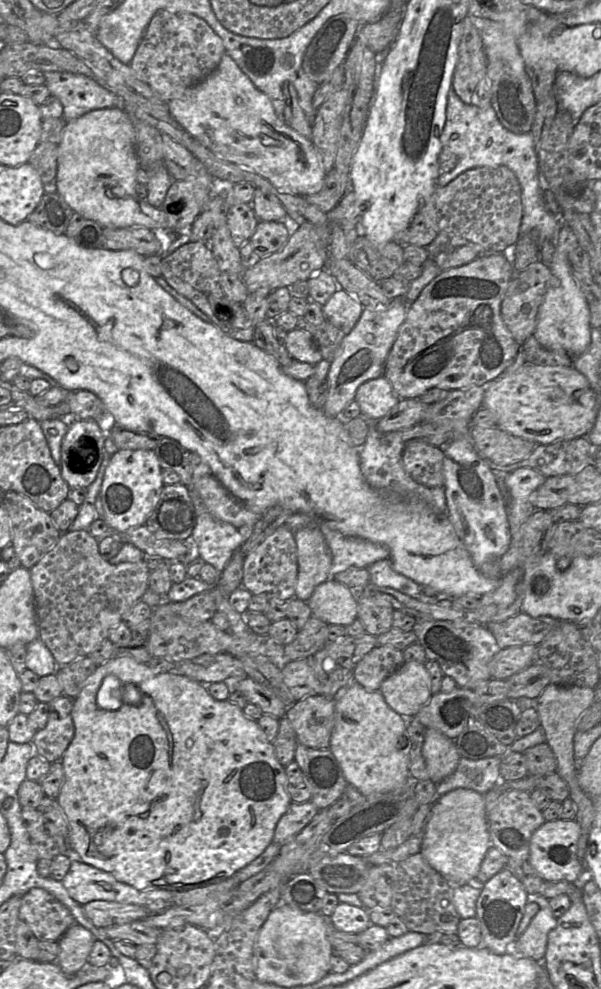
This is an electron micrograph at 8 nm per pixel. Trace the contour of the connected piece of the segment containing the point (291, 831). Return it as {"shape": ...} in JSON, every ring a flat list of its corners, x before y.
{"shape":[[291,802,287,811,278,821,273,842,283,845,304,829,317,815,319,809,311,802]]}

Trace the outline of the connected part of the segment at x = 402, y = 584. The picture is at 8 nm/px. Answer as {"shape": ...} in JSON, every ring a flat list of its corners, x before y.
{"shape":[[388,558,374,562,367,570,375,586,392,588,418,600,425,596,423,586,396,572]]}

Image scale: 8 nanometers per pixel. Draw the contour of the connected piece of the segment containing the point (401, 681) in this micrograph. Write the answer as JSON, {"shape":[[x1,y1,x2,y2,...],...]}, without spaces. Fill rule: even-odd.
{"shape":[[405,662,389,675,379,691,386,703,406,719,413,718,433,695,424,664]]}

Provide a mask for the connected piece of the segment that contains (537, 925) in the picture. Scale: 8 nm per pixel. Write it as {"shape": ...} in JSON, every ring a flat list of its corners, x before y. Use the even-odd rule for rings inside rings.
{"shape":[[542,898,542,903,547,906,541,906,525,932,516,939,512,950,519,956,544,964,548,934,556,927,557,918,548,907,548,900]]}

